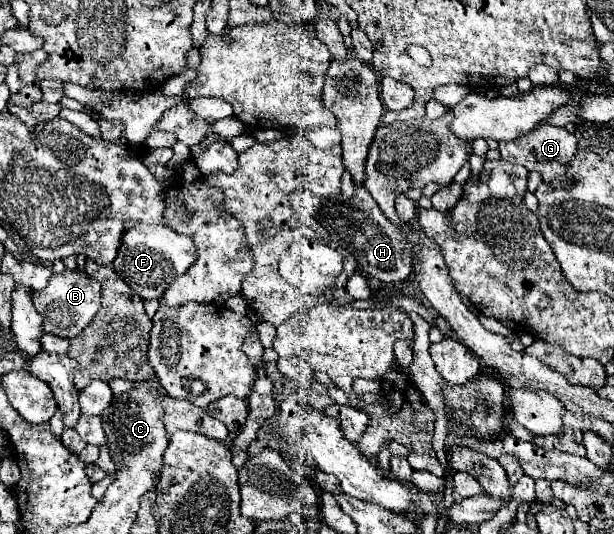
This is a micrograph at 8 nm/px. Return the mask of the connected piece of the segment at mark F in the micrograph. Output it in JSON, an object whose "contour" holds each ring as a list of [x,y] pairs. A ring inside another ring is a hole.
{"contour":[[[126,222],[126,234],[122,234],[122,246],[118,248],[114,270],[134,290],[134,294],[138,294],[142,300],[152,300],[162,298],[170,282],[174,282],[176,276],[184,274],[194,264],[194,260],[196,250],[190,236],[178,234],[164,224]],[[170,260],[176,260],[176,266],[170,266]]]}

